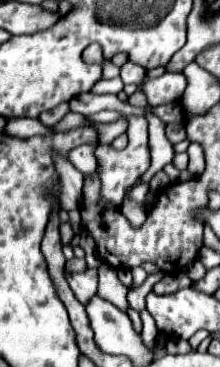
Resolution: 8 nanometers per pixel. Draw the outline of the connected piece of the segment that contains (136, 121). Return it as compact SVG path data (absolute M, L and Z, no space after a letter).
M128 117L128 121L130 121L130 125L128 125L126 149L111 150L111 146L99 145L95 151L96 159L98 159L96 171L102 181L102 197L104 197L104 201L112 201L112 205L122 205L126 189L136 183L136 180L148 169L151 162L147 145L147 121L144 117Z

